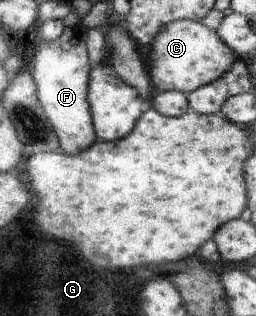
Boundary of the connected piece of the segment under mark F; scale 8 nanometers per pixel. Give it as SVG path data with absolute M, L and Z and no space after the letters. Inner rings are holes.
M82 25L67 27L62 37L42 43L30 69L38 81L40 102L58 133L61 149L72 155L86 153L100 141L91 107L93 67L86 39L88 39L86 27Z

